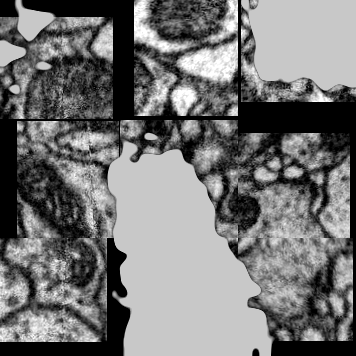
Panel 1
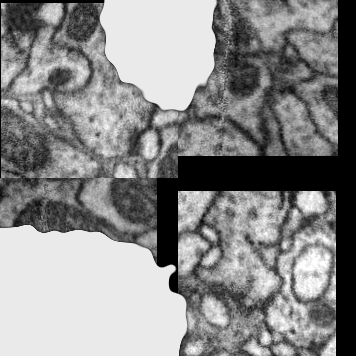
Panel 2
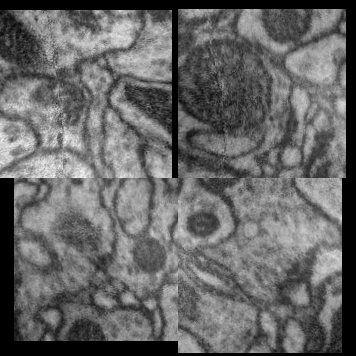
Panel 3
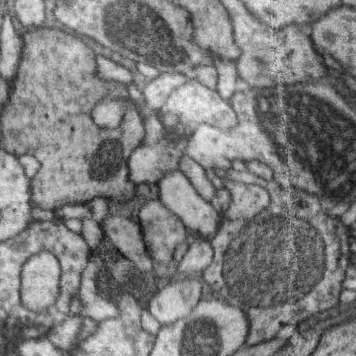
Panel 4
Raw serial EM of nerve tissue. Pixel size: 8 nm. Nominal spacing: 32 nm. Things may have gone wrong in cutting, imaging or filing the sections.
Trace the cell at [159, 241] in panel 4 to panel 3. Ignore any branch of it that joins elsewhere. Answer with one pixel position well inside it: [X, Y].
[321, 123]

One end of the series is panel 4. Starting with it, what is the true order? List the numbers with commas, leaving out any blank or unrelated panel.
4, 2, 1, 3

